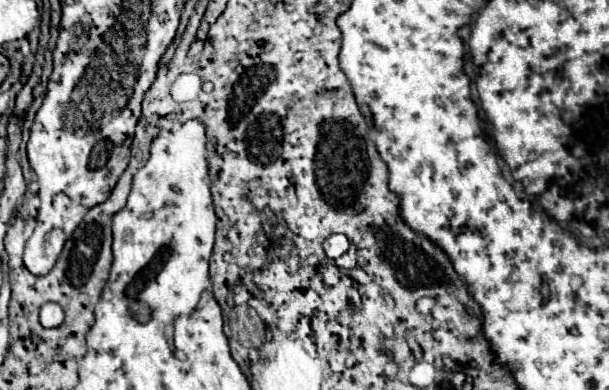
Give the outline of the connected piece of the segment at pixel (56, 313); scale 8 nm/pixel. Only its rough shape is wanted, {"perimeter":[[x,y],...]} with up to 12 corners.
{"perimeter":[[57,303],[43,305],[39,321],[43,327],[59,327],[65,319]]}

